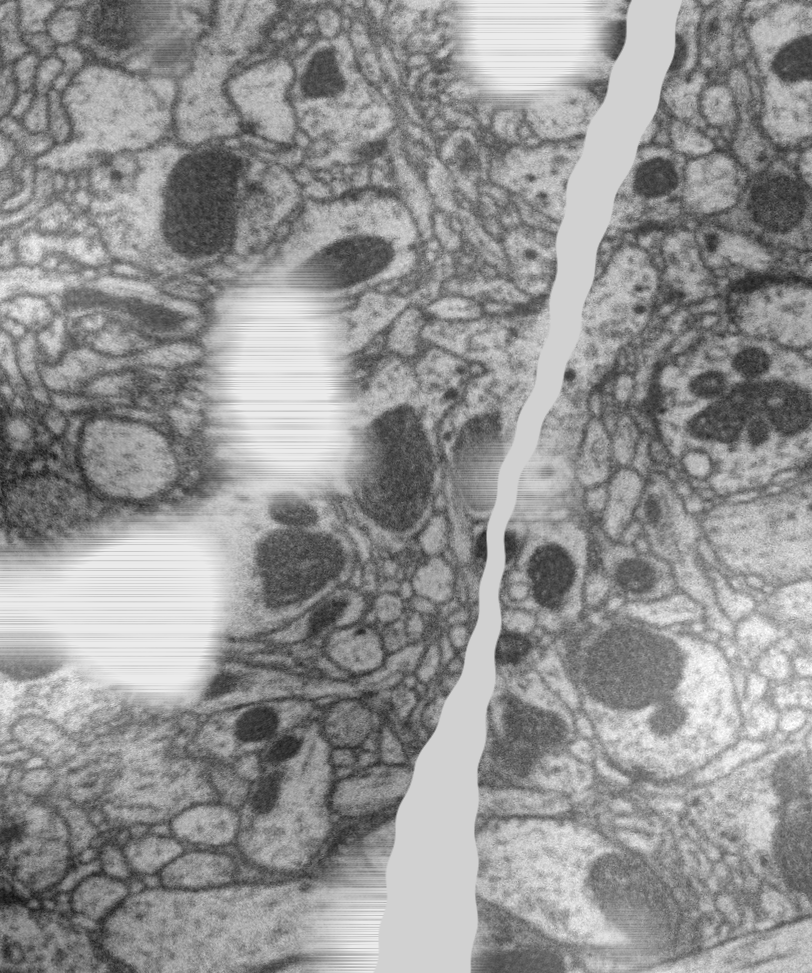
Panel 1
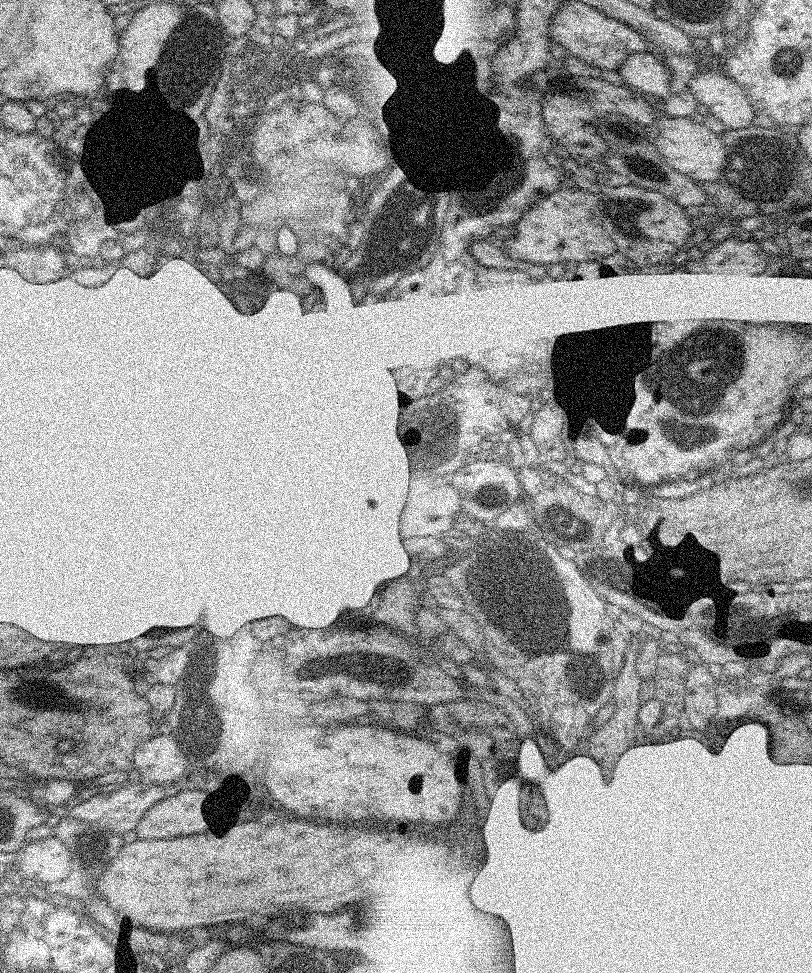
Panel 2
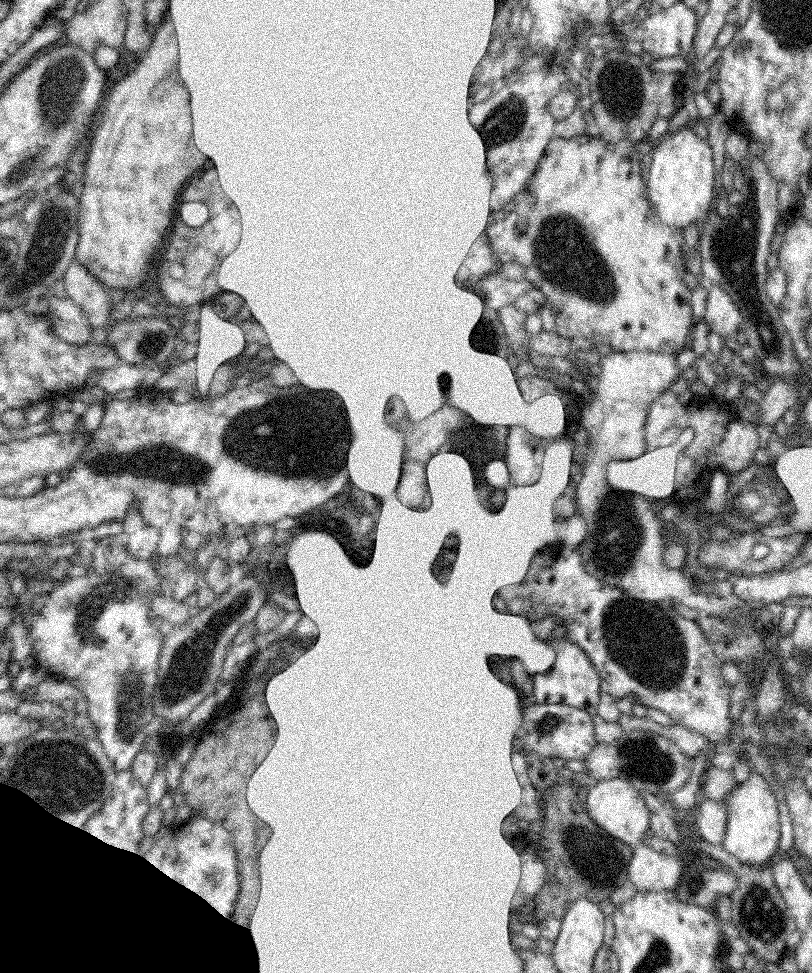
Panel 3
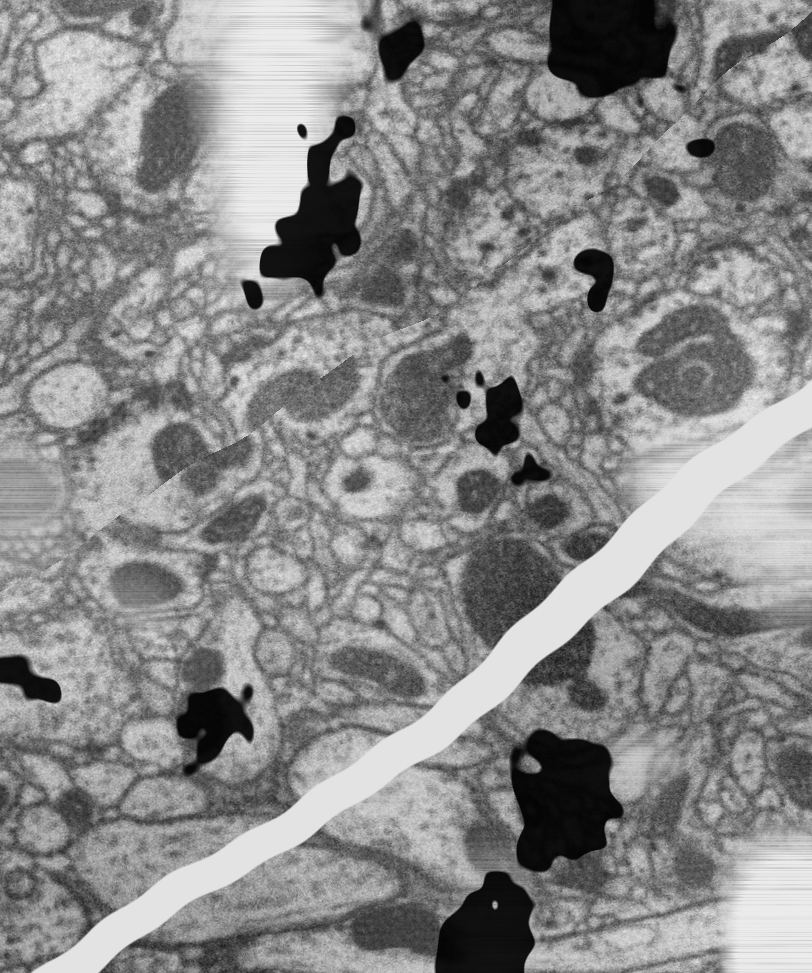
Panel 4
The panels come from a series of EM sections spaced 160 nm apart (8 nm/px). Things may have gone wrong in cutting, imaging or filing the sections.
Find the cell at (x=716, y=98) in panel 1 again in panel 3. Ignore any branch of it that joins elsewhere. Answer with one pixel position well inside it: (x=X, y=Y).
(x=650, y=870)

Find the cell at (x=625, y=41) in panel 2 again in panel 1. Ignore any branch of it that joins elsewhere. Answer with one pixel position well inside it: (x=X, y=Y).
(x=559, y=112)

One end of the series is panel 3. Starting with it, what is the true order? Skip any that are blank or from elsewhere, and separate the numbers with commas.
3, 2, 4, 1

